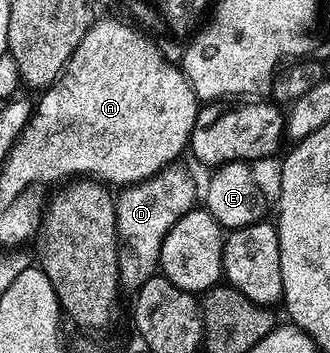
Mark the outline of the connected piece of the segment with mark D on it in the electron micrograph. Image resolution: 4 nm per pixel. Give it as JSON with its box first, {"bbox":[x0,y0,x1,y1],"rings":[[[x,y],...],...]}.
{"bbox":[116,167,199,289],"rings":[[[167,167],[151,178],[140,180],[138,184],[126,187],[122,196],[116,197],[119,241],[117,261],[121,267],[121,284],[126,289],[139,289],[143,282],[154,275],[161,258],[163,238],[167,238],[171,226],[175,226],[183,214],[192,212],[198,203],[199,188],[193,185],[192,178],[183,169],[177,167]]]}

